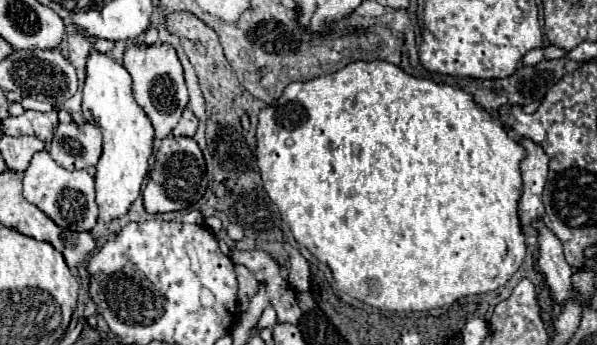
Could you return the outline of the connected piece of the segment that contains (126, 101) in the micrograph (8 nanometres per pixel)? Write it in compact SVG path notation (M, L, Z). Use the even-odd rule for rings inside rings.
M94 48L86 60L82 114L86 122L94 124L102 132L104 152L96 164L96 202L100 208L98 220L110 222L126 214L140 194L140 186L148 174L148 158L154 150L154 128L132 96L132 78L128 70Z

